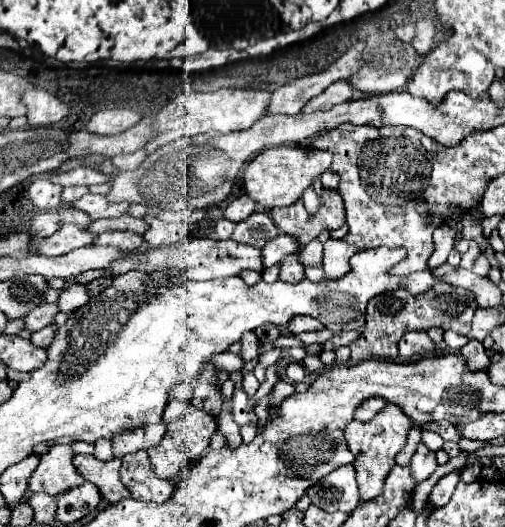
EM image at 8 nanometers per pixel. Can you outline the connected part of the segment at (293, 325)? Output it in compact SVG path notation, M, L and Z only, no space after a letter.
M297 315L297 317L293 317L293 319L289 321L287 329L289 329L293 335L297 335L297 333L301 333L301 331L319 331L319 329L323 329L323 323L321 323L319 319L313 319L313 317Z

